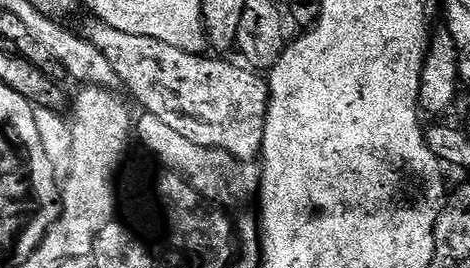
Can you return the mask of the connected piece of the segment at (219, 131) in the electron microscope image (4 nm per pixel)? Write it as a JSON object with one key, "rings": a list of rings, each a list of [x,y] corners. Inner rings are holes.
{"rings":[[[90,20],[81,28],[82,36],[109,59],[113,71],[120,76],[122,88],[128,89],[144,105],[142,108],[146,112],[155,115],[190,143],[220,149],[239,161],[254,161],[260,156],[269,85],[258,72],[225,61],[229,59],[178,50],[148,35],[129,35],[101,20]]]}

